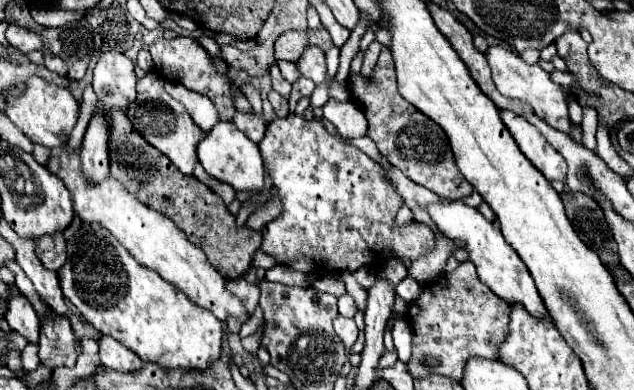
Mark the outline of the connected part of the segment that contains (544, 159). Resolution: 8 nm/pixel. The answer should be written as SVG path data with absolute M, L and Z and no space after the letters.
M508 110L500 112L502 122L510 130L512 138L516 140L522 154L546 176L546 180L560 180L566 182L566 162L564 158L548 146L546 138L522 116L510 114Z

